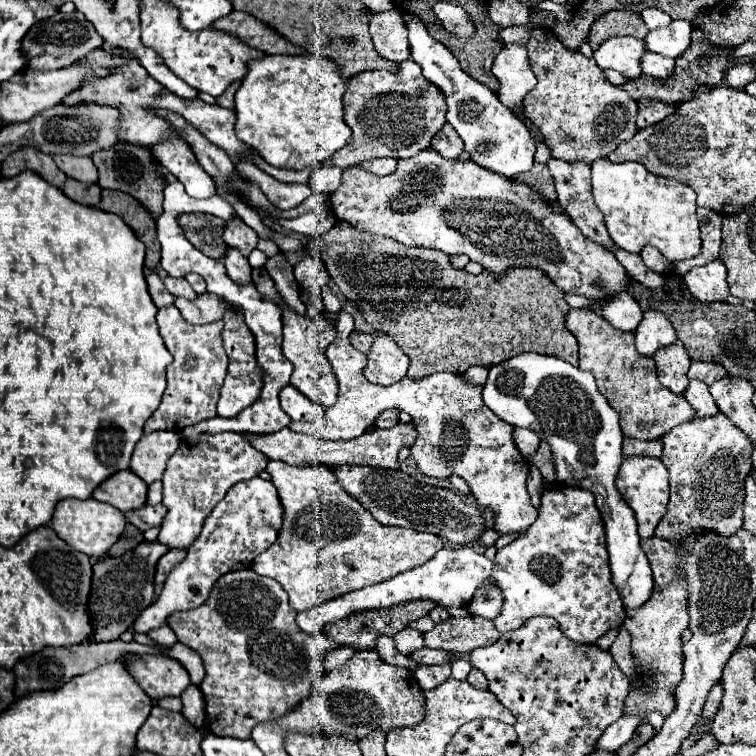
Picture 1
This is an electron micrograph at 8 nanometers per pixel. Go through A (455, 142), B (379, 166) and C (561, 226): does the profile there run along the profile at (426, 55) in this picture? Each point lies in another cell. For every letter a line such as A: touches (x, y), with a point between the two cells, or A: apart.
A: touches (457, 133)
B: apart
C: touches (490, 169)

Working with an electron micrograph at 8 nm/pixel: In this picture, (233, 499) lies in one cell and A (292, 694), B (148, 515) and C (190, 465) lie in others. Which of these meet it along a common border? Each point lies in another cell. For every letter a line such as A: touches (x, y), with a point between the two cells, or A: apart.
A: touches (208, 595)
B: apart
C: touches (217, 504)

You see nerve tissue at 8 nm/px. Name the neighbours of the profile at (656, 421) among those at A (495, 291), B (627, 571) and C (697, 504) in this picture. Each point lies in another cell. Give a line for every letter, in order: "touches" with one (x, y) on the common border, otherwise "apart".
A: touches (573, 335)
B: touches (604, 396)
C: touches (678, 425)

